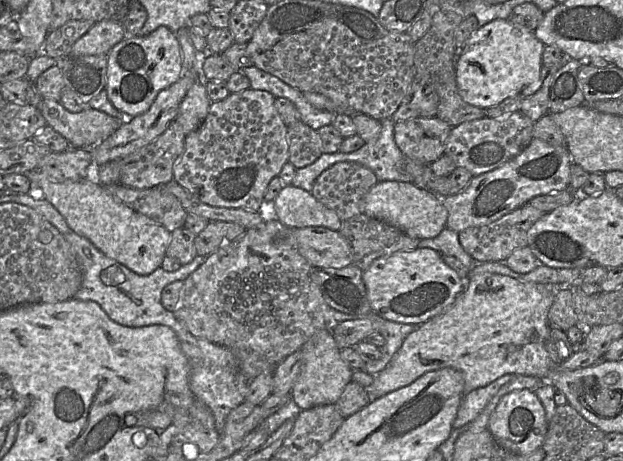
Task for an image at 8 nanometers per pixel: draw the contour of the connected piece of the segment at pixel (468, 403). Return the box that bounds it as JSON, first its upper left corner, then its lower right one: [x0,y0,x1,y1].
[453,374,514,428]

